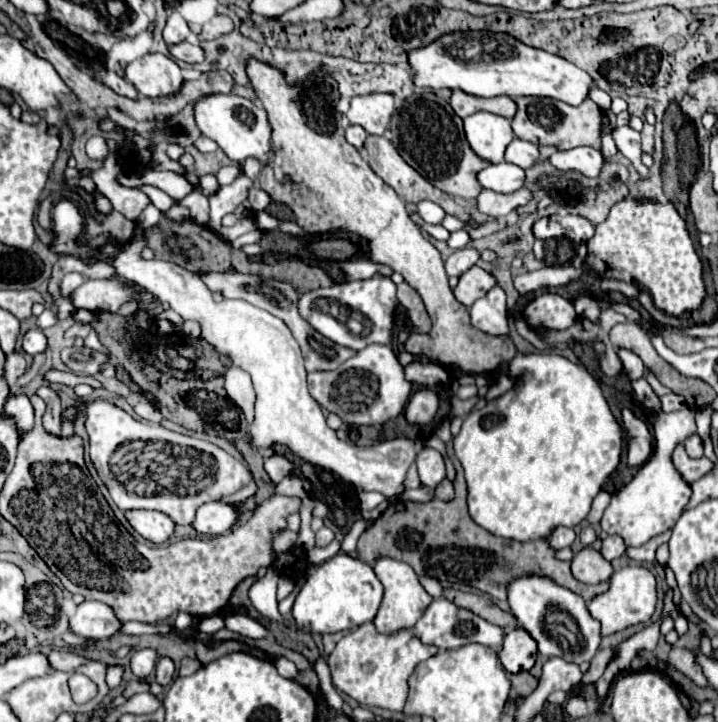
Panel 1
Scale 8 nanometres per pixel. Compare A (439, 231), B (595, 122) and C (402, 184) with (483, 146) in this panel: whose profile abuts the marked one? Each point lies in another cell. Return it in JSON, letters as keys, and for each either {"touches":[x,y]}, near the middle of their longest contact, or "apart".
{"A":"apart","B":{"touches":[512,128]},"C":"apart"}

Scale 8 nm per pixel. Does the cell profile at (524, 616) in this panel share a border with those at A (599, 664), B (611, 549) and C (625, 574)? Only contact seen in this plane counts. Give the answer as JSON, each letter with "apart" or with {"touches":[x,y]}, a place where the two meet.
{"A":{"touches":[594,655]},"B":"apart","C":{"touches":[594,618]}}

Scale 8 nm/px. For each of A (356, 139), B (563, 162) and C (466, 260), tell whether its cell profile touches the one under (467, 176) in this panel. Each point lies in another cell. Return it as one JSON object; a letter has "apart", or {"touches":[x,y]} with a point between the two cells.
{"A":"apart","B":"apart","C":"apart"}

